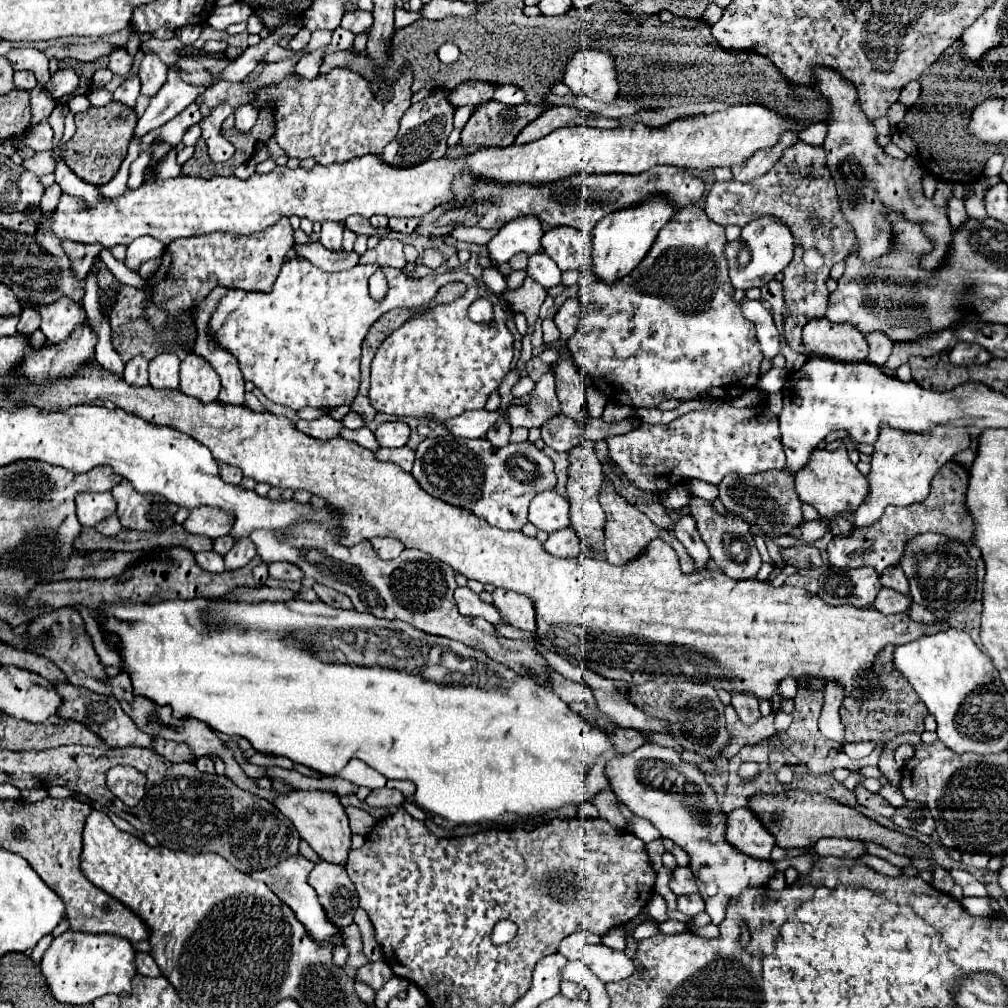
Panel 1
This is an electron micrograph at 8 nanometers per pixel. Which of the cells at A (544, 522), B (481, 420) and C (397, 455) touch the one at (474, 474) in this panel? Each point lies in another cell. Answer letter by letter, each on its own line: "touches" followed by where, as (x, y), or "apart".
A: touches (534, 497)
B: touches (464, 437)
C: touches (413, 461)

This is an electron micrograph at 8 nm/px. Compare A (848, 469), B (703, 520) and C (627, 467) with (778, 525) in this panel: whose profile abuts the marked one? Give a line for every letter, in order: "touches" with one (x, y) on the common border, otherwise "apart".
A: touches (796, 491)
B: touches (740, 515)
C: touches (750, 474)

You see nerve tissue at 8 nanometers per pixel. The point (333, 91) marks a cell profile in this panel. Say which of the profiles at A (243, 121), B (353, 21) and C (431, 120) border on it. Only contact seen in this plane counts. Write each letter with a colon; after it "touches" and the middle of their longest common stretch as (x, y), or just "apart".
A: touches (255, 106)
B: apart
C: touches (397, 130)

